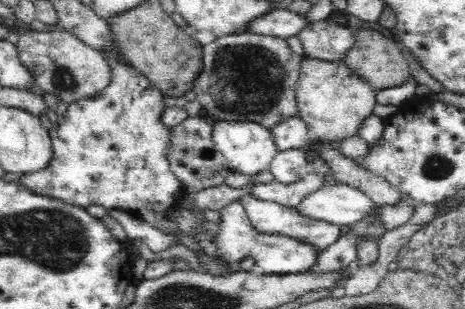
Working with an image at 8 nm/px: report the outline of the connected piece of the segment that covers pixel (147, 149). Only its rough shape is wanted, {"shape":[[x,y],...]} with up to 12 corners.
{"shape":[[124,61],[19,182],[182,244],[164,94]]}

